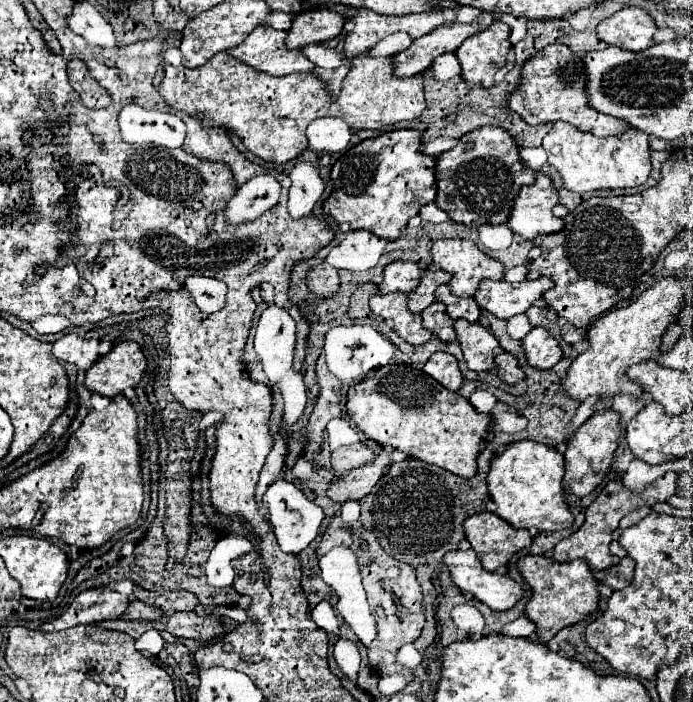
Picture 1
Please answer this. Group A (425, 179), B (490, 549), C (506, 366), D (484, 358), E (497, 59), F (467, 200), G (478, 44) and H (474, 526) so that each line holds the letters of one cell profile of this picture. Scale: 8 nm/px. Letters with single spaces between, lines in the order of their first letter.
A
B H
C
D
E G
F

